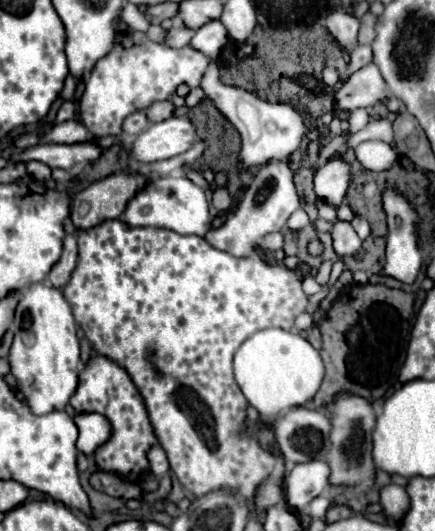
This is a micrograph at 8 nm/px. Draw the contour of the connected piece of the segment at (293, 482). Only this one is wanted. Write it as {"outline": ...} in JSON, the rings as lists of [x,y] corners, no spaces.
{"outline":[[[322,460],[296,464],[294,470],[284,480],[288,506],[296,512],[304,510],[316,496],[324,492],[324,488],[328,486],[328,474],[330,468]]]}

